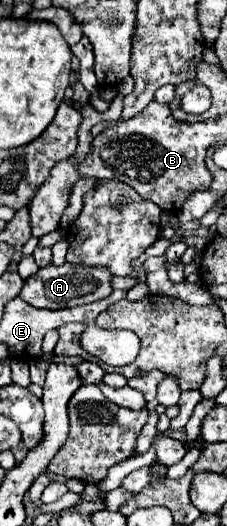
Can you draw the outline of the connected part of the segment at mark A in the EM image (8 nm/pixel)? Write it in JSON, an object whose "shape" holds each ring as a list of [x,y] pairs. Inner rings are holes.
{"shape":[[[62,264],[62,266],[46,266],[40,268],[34,276],[24,280],[20,290],[20,298],[34,308],[72,308],[80,304],[92,304],[112,294],[112,272],[104,266],[78,266],[78,264]]]}

